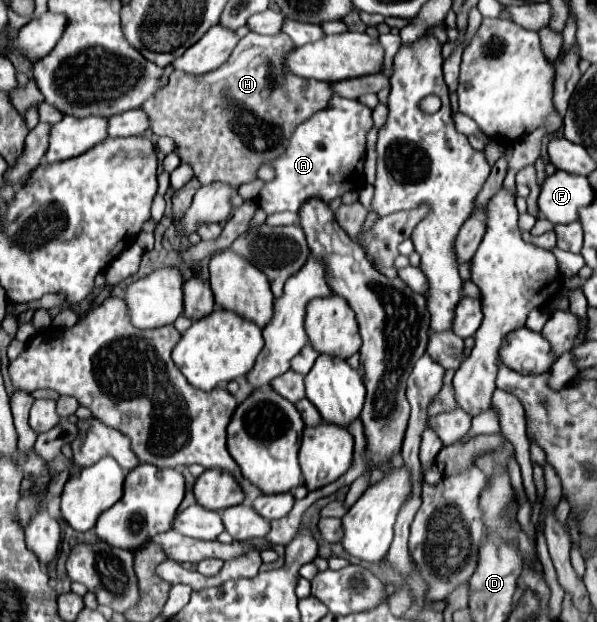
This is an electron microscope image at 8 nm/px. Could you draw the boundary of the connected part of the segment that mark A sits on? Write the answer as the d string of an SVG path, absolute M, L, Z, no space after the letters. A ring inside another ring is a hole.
M331 97L329 105L323 111L317 111L295 129L283 155L273 159L271 167L275 169L275 179L263 185L257 197L257 205L267 215L279 211L297 213L309 199L331 203L333 199L341 197L345 193L339 191L341 183L363 183L365 135L371 127L373 119L367 105L343 97Z

